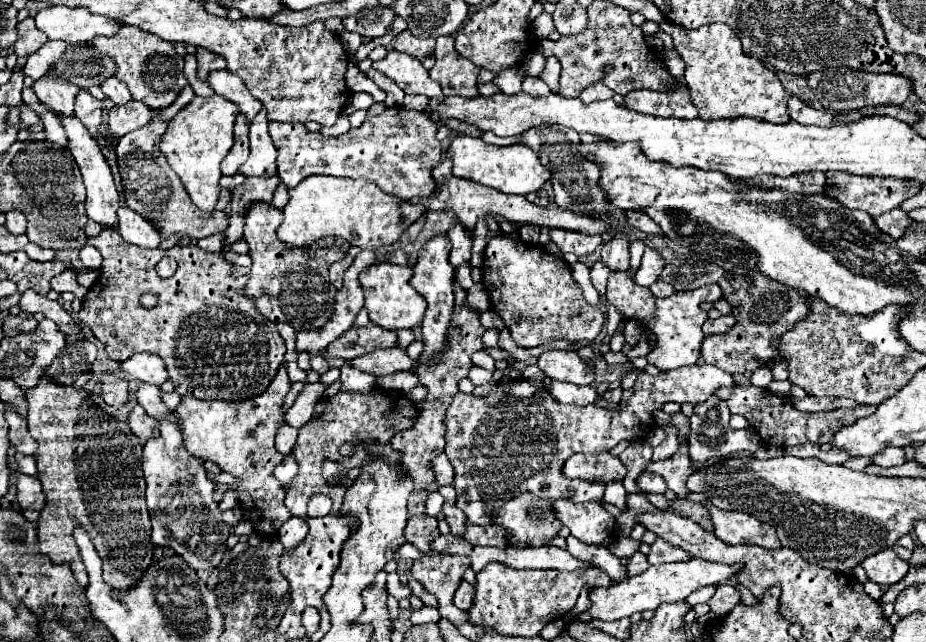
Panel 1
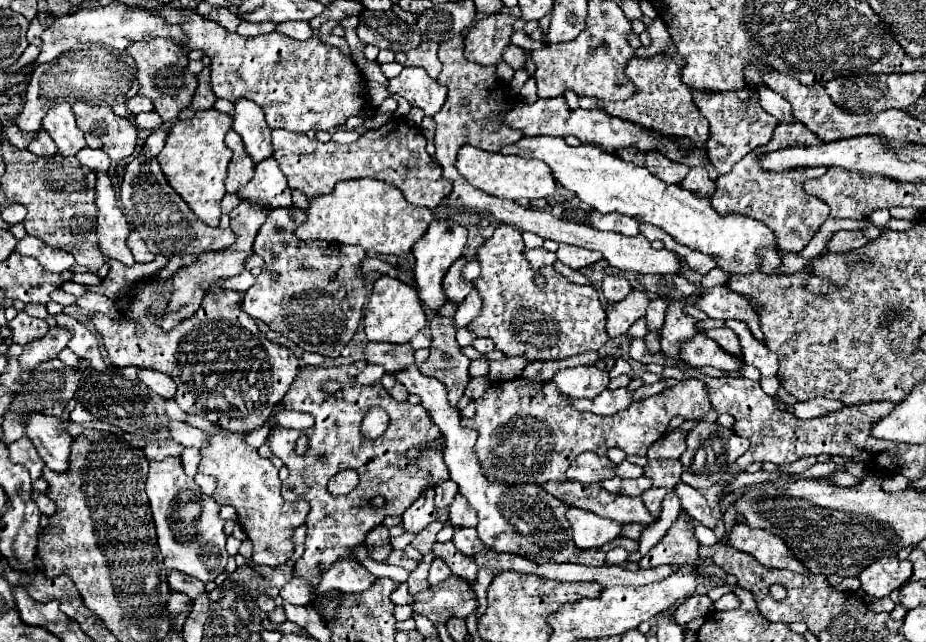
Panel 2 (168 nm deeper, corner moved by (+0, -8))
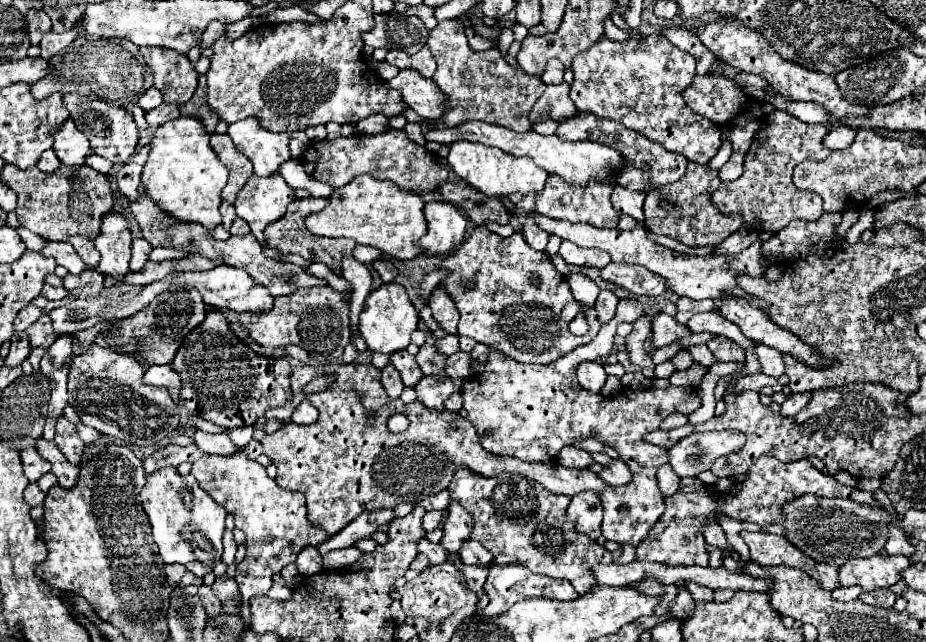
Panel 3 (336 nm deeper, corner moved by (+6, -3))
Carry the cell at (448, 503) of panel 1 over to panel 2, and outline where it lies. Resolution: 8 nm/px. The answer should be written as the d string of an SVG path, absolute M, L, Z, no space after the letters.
M474 528L456 530L452 542L458 548L458 552L464 554L464 556L468 556L468 558L474 558L478 552L484 550L484 544L480 542L480 538L478 538L478 534L476 534Z

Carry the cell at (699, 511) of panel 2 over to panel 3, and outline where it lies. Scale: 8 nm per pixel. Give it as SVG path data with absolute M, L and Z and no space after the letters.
M706 521L706 525L704 525L704 539L706 539L706 543L720 547L722 551L726 551L726 549L732 551L728 541L726 541L726 537L724 537L724 531L720 529L720 525L716 521Z

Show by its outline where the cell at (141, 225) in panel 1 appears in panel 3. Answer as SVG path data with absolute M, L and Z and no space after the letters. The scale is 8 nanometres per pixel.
M134 239L132 241L132 259L130 259L130 271L140 271L144 263L148 261L152 247L146 243L146 239Z

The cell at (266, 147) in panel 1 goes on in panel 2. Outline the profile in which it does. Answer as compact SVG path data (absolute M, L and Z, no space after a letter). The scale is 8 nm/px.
M266 158L256 166L256 174L252 182L248 182L244 188L238 190L240 200L264 208L292 208L292 190L286 184L286 178L274 158Z

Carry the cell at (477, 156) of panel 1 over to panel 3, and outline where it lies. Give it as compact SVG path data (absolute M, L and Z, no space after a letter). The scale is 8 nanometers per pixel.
M456 141L450 145L448 165L458 177L462 177L474 189L490 197L502 197L510 193L522 193L522 195L540 193L548 177L544 169L540 169L534 161L530 161L530 157L514 157L510 153L504 153L502 149L486 147L480 143L468 143L468 141Z

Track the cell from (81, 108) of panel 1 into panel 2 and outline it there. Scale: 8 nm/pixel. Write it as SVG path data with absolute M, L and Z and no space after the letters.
M86 102L72 104L72 112L88 148L104 150L112 162L132 156L138 128L130 120L116 116L110 106L92 106Z

